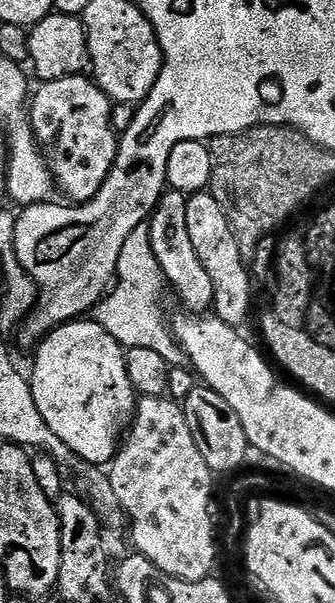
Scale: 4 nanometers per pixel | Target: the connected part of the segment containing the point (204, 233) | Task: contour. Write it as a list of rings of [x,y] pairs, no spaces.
[[[208,190],[188,196],[187,230],[195,244],[195,253],[199,253],[199,261],[203,261],[203,269],[207,269],[213,282],[213,307],[217,318],[240,328],[241,323],[248,321],[249,310],[253,307],[253,283],[249,280],[247,261],[239,249],[239,241],[235,241],[235,233],[227,221],[227,213],[223,213],[223,205],[219,205]]]

